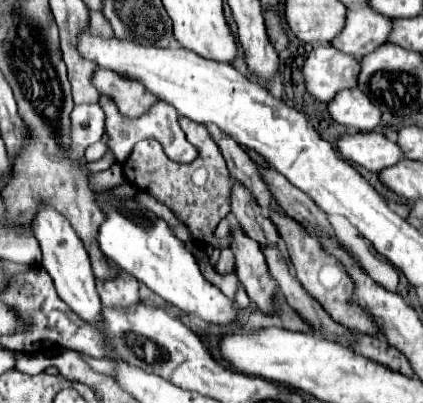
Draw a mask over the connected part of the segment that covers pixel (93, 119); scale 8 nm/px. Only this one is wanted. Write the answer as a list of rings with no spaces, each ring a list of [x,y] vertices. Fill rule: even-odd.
[[[77,105],[71,113],[69,157],[83,157],[85,149],[99,141],[105,127],[105,113],[99,105]]]

